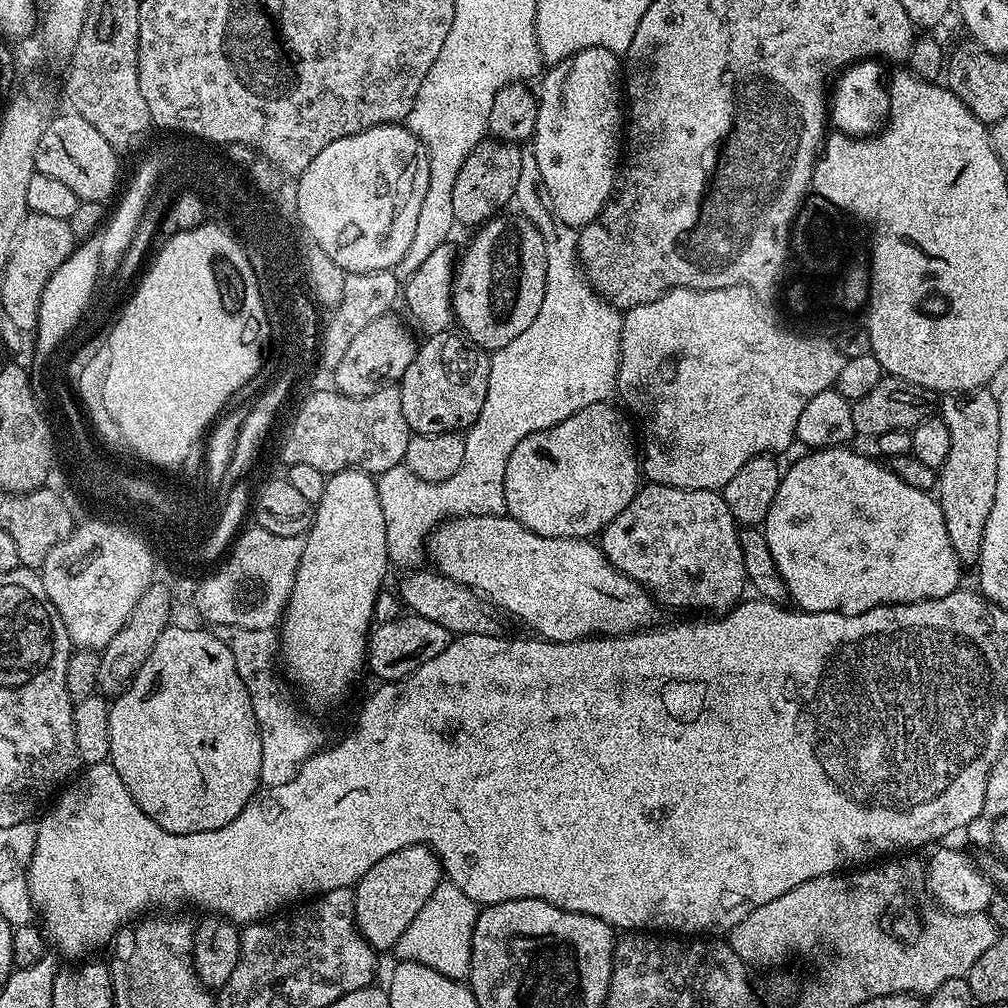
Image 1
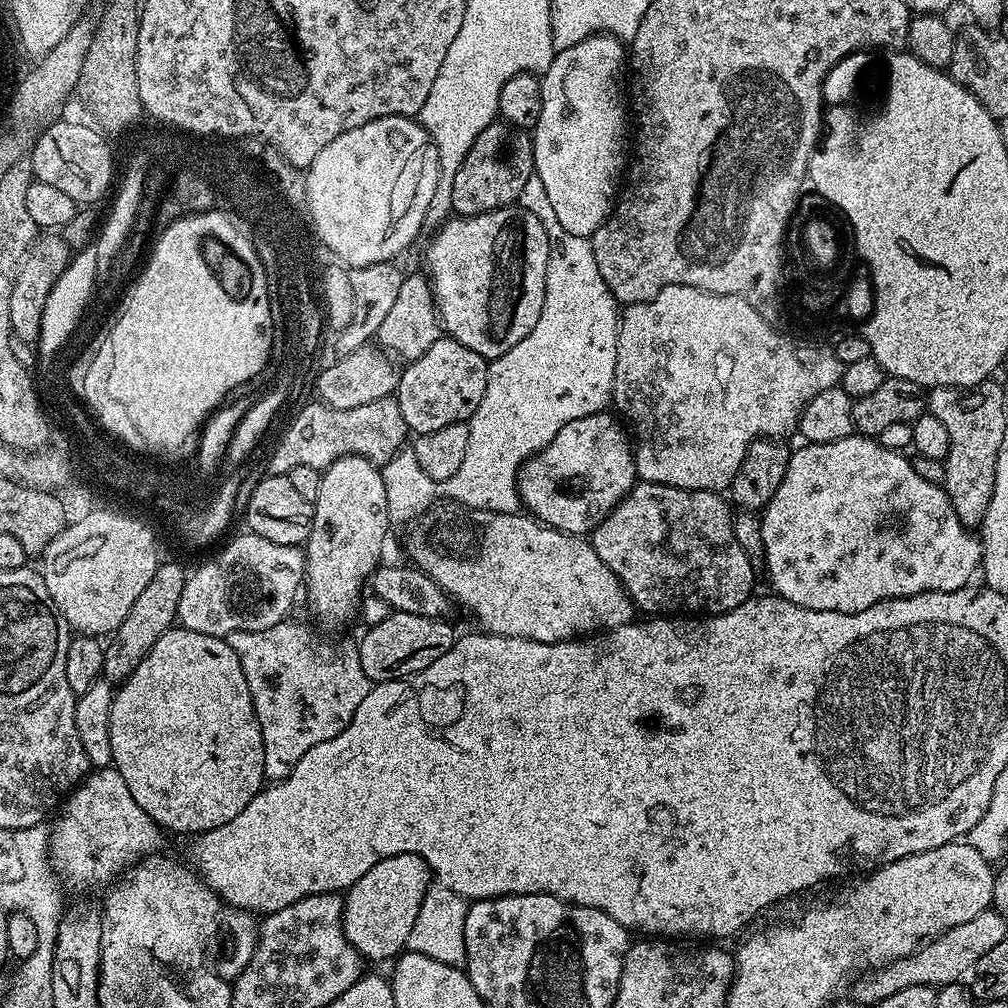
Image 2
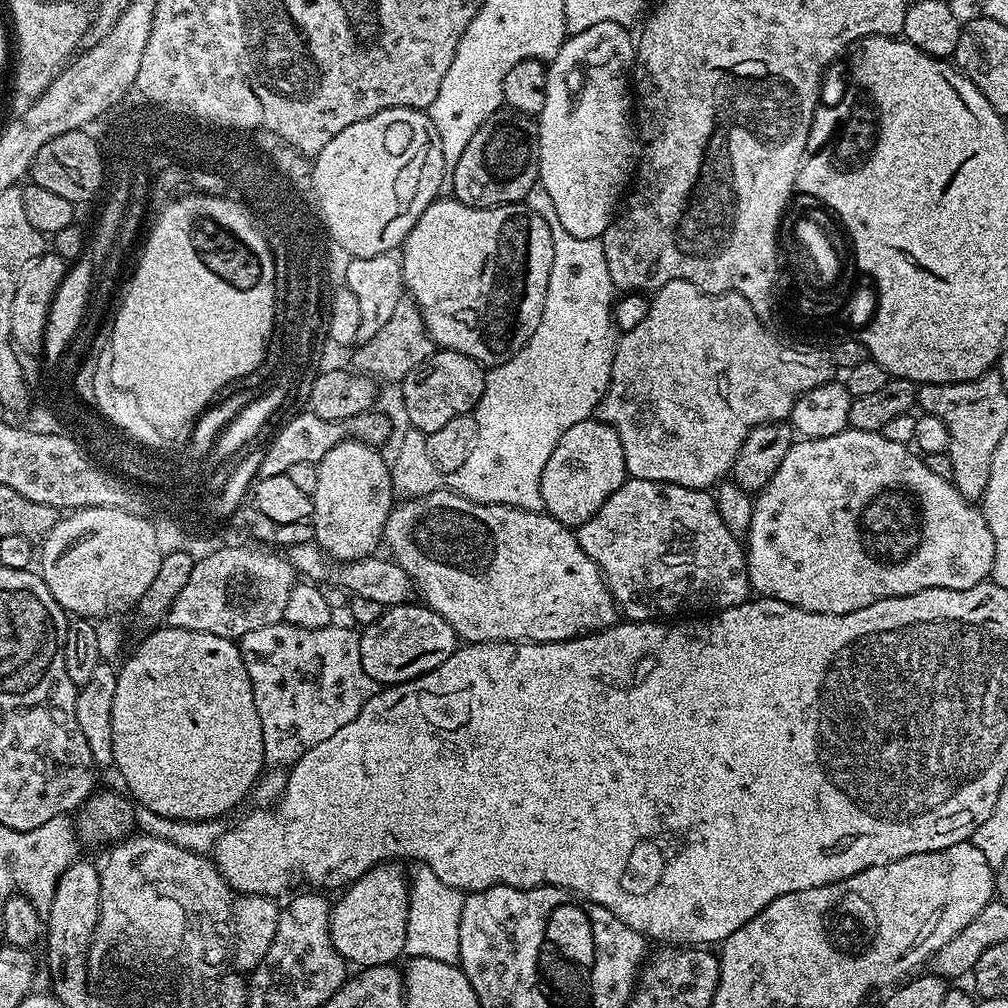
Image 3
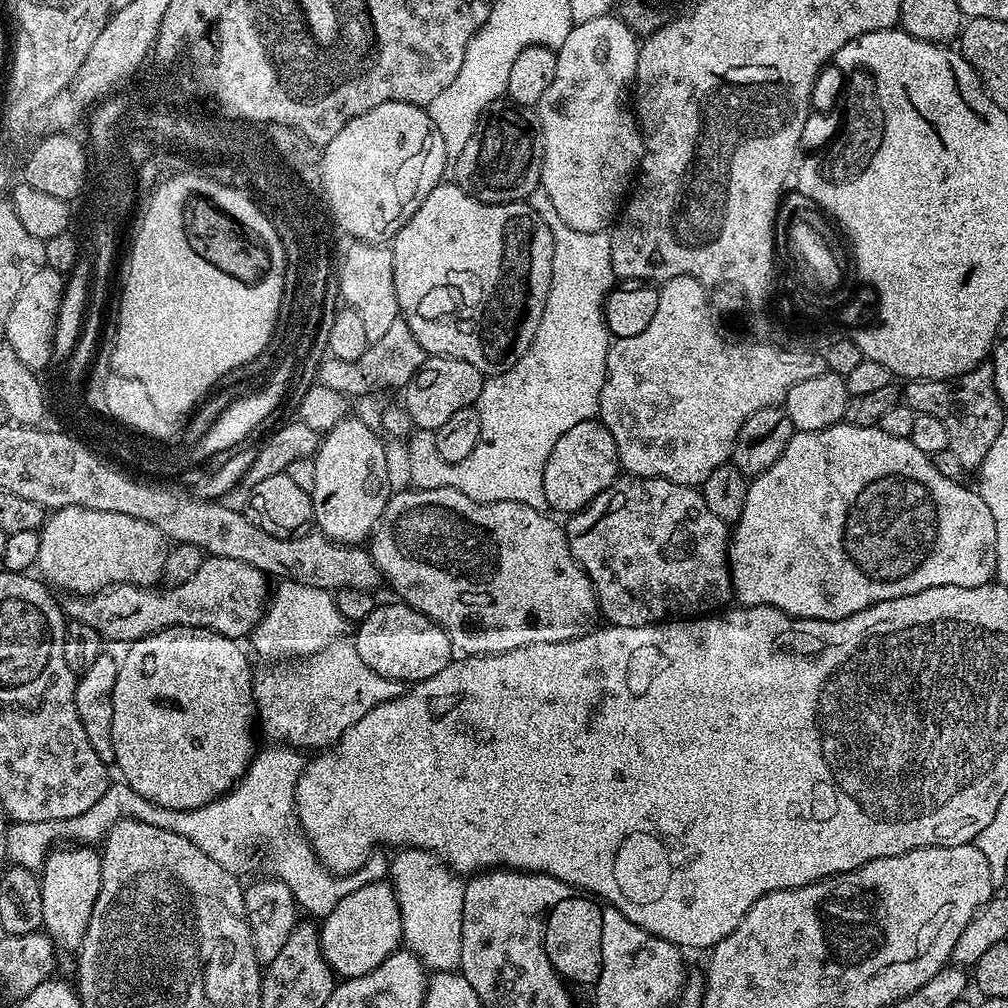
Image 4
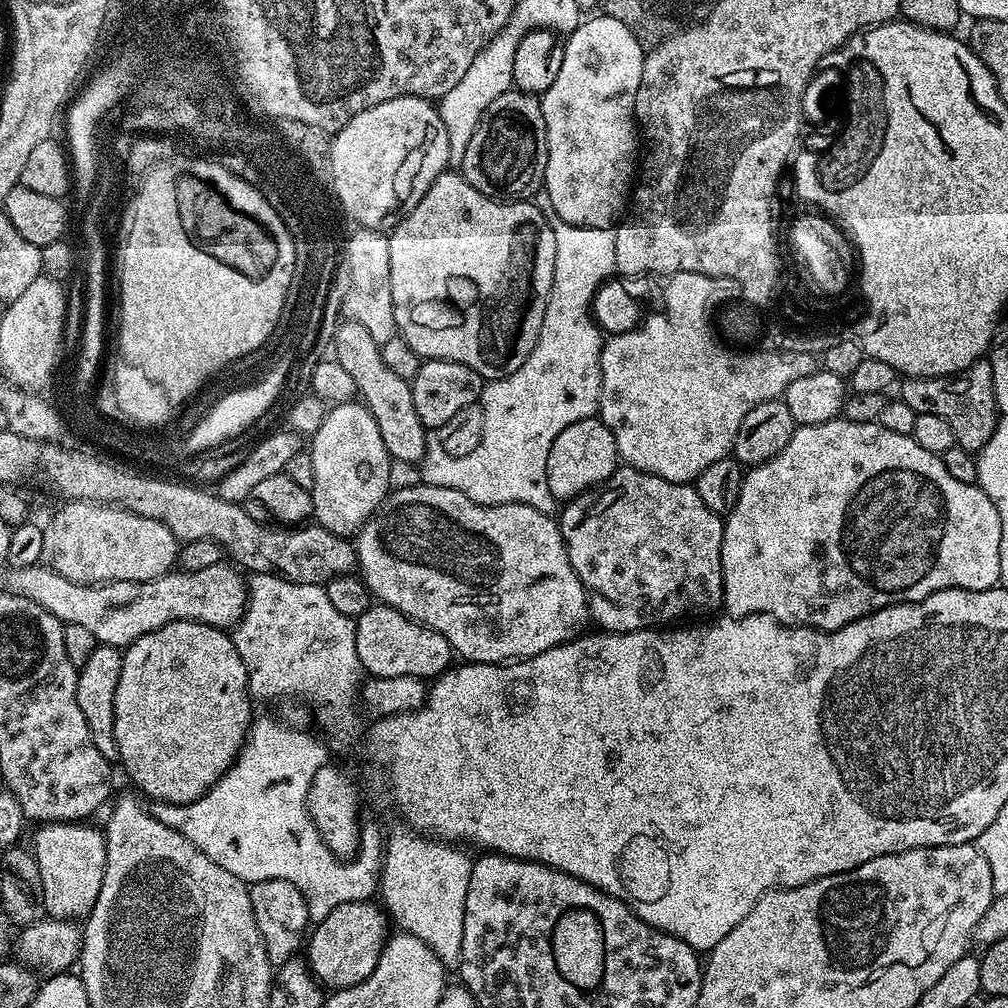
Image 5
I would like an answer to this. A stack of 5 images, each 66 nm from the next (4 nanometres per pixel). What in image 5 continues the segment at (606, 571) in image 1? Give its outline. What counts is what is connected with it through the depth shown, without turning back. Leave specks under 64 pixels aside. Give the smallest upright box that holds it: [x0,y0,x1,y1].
[354,482,589,664]

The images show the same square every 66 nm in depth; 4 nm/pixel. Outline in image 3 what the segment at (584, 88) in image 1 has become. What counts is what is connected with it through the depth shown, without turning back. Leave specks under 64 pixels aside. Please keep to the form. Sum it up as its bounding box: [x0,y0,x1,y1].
[536,22,638,238]

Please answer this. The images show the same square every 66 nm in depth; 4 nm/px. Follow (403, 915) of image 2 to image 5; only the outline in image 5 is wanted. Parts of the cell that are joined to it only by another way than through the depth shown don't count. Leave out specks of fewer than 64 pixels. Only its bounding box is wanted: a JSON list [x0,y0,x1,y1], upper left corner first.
[306,900,390,990]

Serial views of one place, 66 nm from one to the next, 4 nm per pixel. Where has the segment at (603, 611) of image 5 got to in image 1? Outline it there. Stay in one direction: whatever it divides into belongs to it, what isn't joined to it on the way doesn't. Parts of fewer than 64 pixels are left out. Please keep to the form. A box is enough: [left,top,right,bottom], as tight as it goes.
[598,483,748,614]

